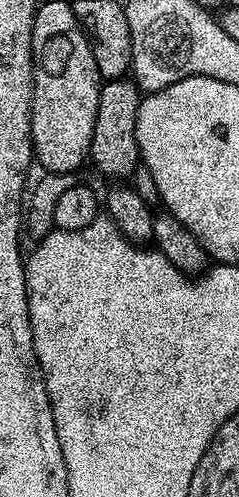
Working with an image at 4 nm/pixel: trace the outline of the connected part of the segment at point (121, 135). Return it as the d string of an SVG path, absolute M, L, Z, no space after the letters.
M108 79L100 86L98 115L94 119L94 135L90 139L88 156L104 177L130 179L136 165L141 164L140 148L136 142L136 112L141 100L141 90L131 80Z

